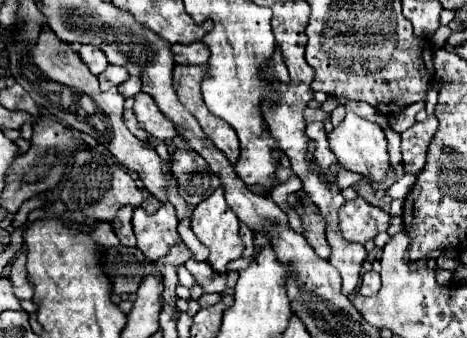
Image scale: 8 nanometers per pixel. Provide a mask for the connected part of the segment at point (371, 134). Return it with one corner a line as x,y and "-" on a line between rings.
347,112
347,116
341,120
341,124
335,126
335,128
327,134
327,140
329,140
329,148
335,152
339,164
341,164
345,170
359,172
359,174
367,176
371,182
383,180
385,172
389,170
387,140
385,140
385,134
383,134
381,126
375,124
375,122
369,122
369,120
353,114
353,112

